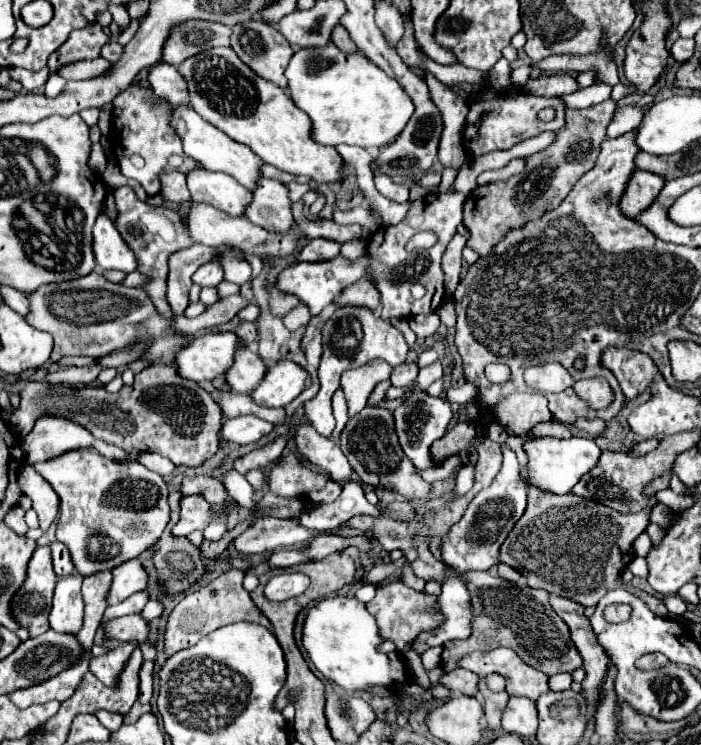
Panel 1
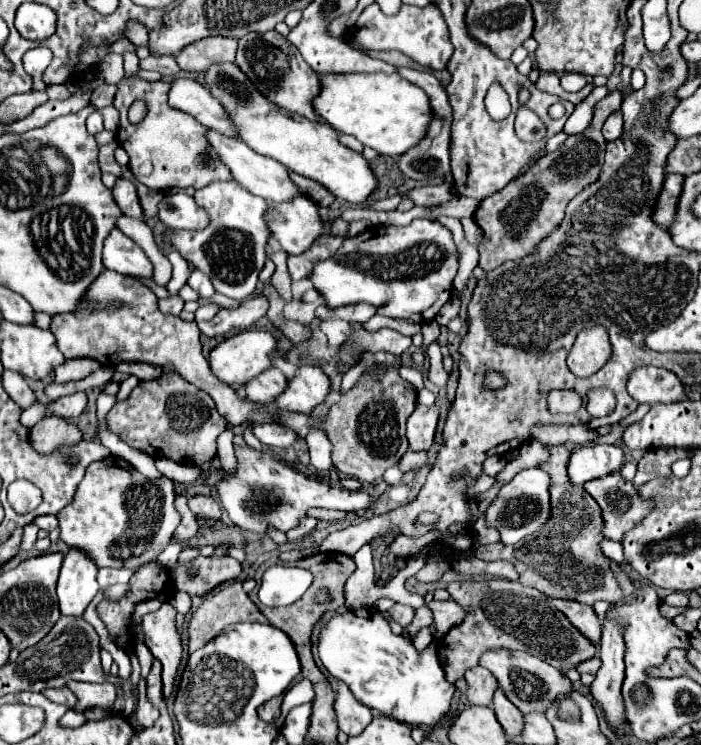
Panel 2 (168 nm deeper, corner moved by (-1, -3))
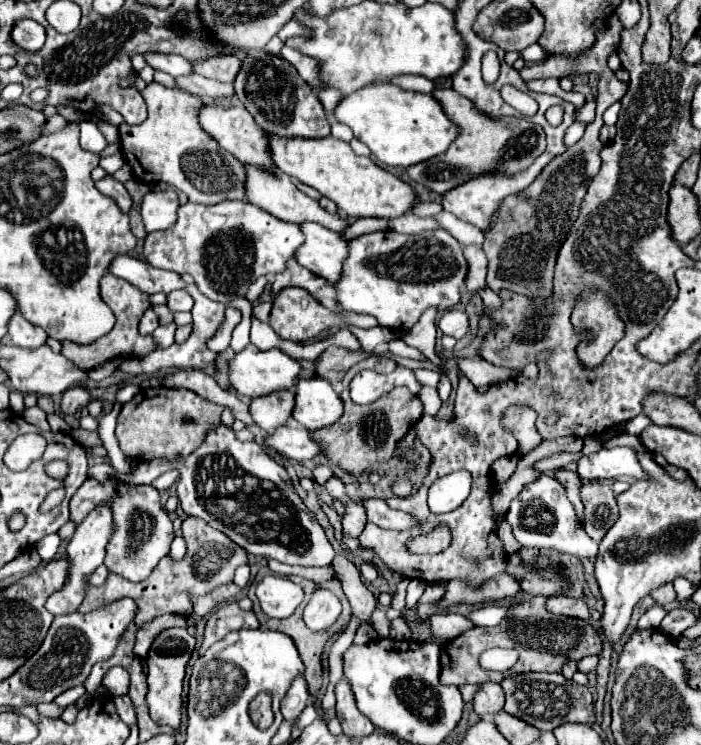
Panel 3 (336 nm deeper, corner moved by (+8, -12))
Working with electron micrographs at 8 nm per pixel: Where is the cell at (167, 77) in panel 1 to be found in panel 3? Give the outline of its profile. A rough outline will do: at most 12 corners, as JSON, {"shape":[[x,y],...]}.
{"shape":[[206,104],[200,126],[240,162],[270,168],[266,132],[246,108]]}

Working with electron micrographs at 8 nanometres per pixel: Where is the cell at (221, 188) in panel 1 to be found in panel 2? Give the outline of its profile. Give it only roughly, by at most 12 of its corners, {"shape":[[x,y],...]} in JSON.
{"shape":[[239,183],[195,191],[203,231],[163,241],[217,293],[255,293],[273,237],[269,203]]}

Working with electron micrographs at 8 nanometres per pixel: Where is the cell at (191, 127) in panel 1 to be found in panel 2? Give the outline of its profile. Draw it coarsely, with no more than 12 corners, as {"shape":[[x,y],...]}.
{"shape":[[209,131],[209,143],[249,193],[273,203],[301,195],[289,169],[247,143]]}

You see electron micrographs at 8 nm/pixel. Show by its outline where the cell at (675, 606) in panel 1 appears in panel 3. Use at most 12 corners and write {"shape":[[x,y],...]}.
{"shape":[[672,584],[652,592],[656,604],[668,606],[676,600]]}

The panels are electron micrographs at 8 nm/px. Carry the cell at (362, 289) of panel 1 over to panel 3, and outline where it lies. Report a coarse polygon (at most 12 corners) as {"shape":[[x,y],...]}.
{"shape":[[284,288],[270,326],[304,342],[334,326],[374,328],[372,316],[332,312],[302,288]]}

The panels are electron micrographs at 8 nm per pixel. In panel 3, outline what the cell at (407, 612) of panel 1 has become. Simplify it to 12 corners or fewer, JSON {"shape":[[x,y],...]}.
{"shape":[[404,618],[392,620],[390,638],[408,640],[410,628]]}

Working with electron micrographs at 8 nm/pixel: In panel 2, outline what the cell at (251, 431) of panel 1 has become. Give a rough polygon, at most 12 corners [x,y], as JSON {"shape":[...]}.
{"shape":[[279,423],[253,425],[267,447],[291,447],[297,433]]}

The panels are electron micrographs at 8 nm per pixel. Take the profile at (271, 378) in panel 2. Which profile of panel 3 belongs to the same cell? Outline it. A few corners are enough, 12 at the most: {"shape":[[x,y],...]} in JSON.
{"shape":[[292,390],[250,402],[252,420],[268,434],[288,422]]}

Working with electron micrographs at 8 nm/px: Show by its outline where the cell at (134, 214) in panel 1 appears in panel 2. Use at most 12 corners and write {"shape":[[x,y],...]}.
{"shape":[[119,177],[113,197],[127,217],[143,217],[137,189]]}

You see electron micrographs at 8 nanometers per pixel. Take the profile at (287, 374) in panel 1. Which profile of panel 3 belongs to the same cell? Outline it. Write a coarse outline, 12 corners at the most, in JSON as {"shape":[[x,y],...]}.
{"shape":[[322,378],[296,382],[292,418],[308,430],[334,424],[342,400]]}

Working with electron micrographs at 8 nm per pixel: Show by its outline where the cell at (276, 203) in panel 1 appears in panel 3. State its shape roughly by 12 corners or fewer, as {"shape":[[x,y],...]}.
{"shape":[[300,224],[294,260],[334,282],[348,256],[338,232]]}

